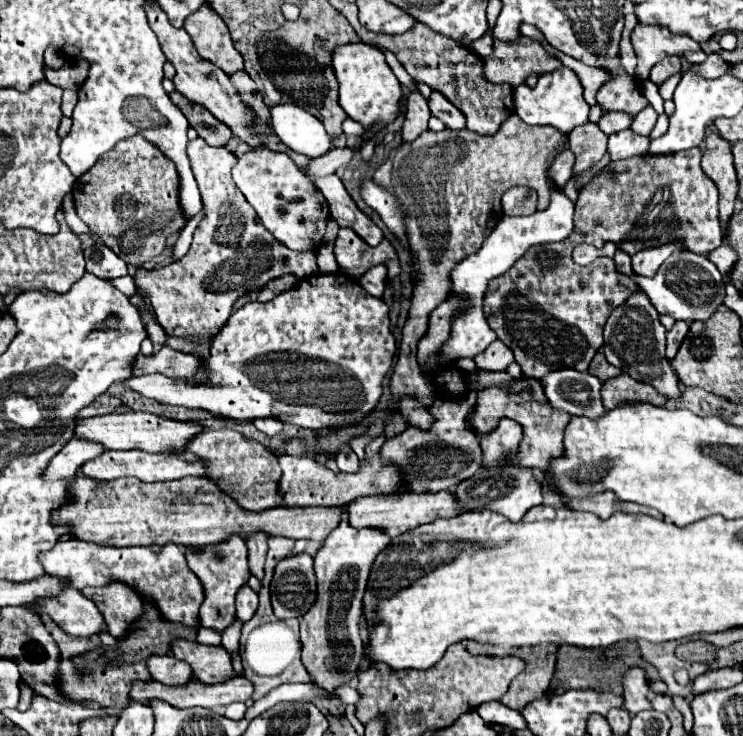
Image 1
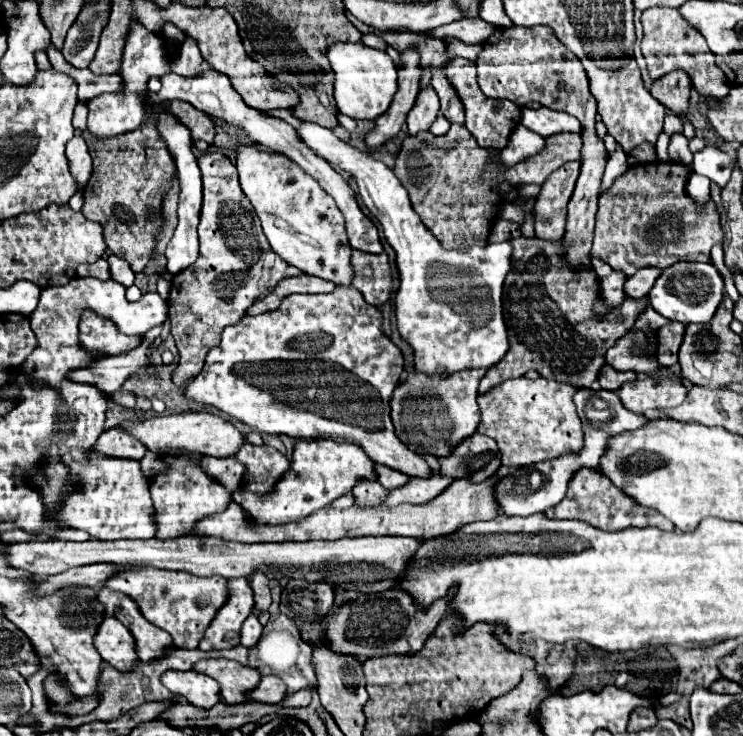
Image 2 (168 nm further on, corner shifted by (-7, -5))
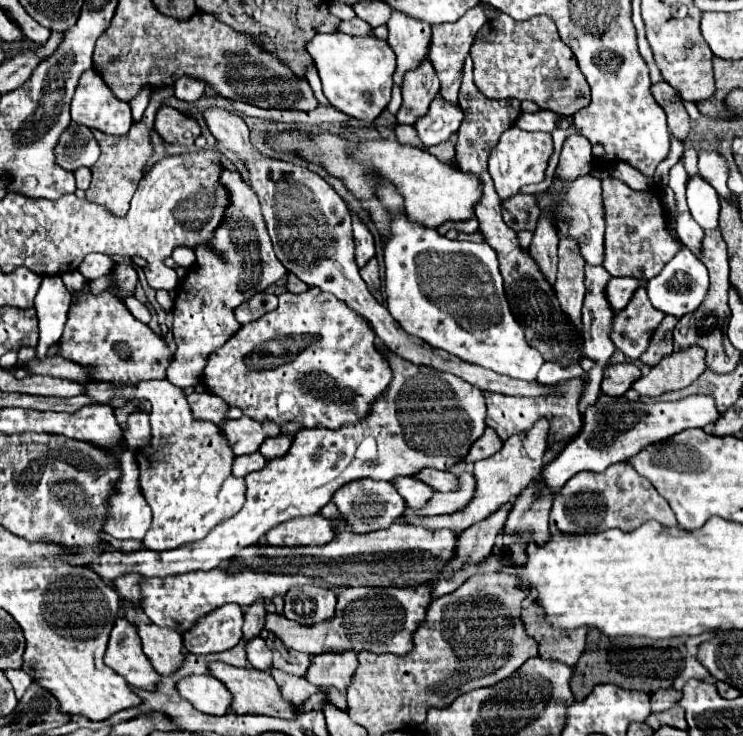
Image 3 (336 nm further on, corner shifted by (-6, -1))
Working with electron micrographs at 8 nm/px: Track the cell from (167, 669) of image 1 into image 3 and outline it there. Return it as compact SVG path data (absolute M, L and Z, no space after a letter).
M189 675L177 683L177 691L195 709L209 715L225 715L231 707L233 695L213 675Z

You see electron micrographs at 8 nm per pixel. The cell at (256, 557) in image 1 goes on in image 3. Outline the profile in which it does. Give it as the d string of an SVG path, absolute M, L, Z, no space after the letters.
M257 601L253 603L245 613L243 623L243 641L247 643L251 637L259 637L263 631L263 617L265 617L265 603Z

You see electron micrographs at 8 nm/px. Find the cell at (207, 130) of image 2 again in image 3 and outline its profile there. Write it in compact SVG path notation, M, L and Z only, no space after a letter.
M161 107L155 117L155 131L161 135L165 143L179 143L179 145L193 145L199 137L201 129L195 119L179 113L171 107Z

